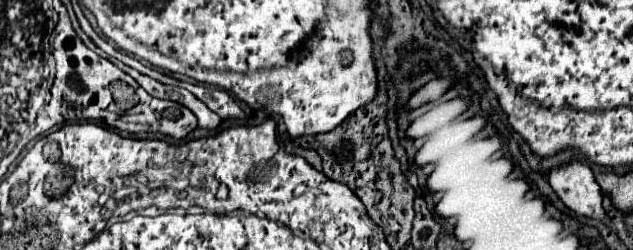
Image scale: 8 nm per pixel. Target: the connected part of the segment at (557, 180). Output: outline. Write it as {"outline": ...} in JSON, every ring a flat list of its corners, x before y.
{"outline":[[570,163,550,173,550,185,560,201,574,213,610,225,602,207,602,191,588,165]]}

